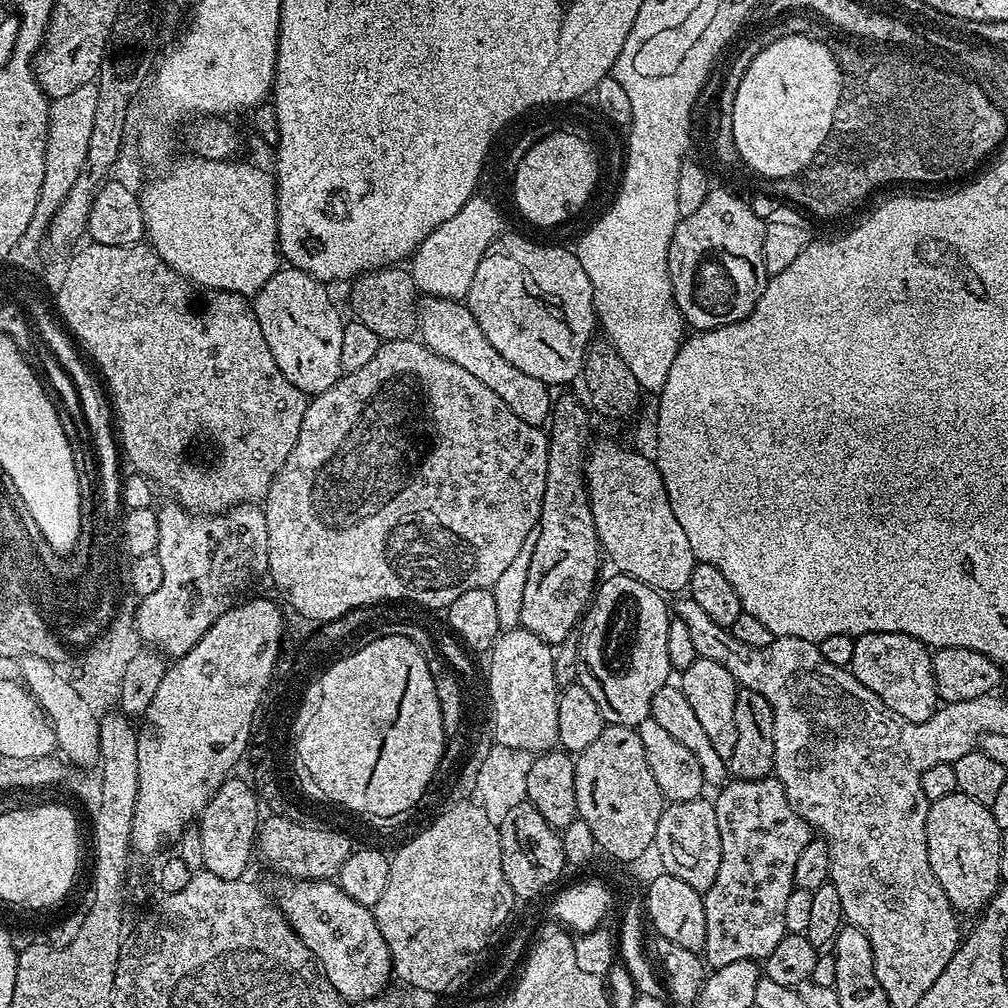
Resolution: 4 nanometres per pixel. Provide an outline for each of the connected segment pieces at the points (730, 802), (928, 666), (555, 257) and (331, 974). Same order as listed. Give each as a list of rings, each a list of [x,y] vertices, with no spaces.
[[[729,779],[714,796],[718,814],[718,838],[722,838],[722,862],[718,878],[702,894],[706,910],[706,942],[702,959],[709,969],[730,962],[763,962],[786,935],[786,901],[794,882],[794,865],[814,839],[812,825],[790,806],[779,780]]]
[[[867,632],[865,636],[855,637],[850,671],[866,690],[874,690],[894,714],[902,714],[902,718],[910,722],[926,722],[936,713],[938,697],[932,652],[928,645],[918,642],[918,638],[910,638],[910,634]]]
[[[497,236],[495,247],[478,262],[478,270],[474,270],[474,282],[470,282],[466,303],[478,326],[482,326],[482,334],[490,338],[490,346],[494,346],[510,366],[518,366],[518,370],[530,374],[530,378],[557,386],[568,384],[583,373],[584,355],[593,343],[592,331],[597,331],[598,321],[590,278],[586,278],[586,270],[582,270],[582,262],[571,247],[535,244],[524,236]]]
[[[281,879],[281,884],[276,888],[274,903],[280,913],[288,919],[288,924],[294,930],[294,934],[310,950],[312,959],[316,961],[319,971],[334,986],[341,1000],[349,1005],[358,1006],[364,1000],[373,1000],[381,995],[388,984],[388,979],[393,979],[392,959],[388,953],[386,942],[376,925],[373,909],[362,906],[346,894],[339,883],[332,880],[293,880]]]

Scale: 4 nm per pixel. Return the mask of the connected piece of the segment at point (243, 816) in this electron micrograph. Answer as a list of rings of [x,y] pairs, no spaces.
[[[229,778],[224,781],[222,786],[218,786],[214,798],[210,798],[210,802],[198,817],[198,827],[202,836],[203,861],[205,863],[203,871],[218,874],[218,878],[226,878],[227,880],[239,880],[247,873],[244,871],[247,870],[248,863],[252,860],[252,852],[254,856],[256,833],[262,823],[262,815],[260,816],[262,804],[253,785],[247,779],[246,781],[236,779]]]

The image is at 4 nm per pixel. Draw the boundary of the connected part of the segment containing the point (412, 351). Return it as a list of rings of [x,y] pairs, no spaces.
[[[419,339],[385,340],[378,346],[378,354],[370,358],[362,370],[354,370],[340,377],[330,390],[317,392],[309,399],[306,414],[302,418],[302,430],[298,430],[298,442],[290,450],[290,458],[276,472],[262,507],[268,531],[267,575],[284,591],[286,599],[300,616],[315,622],[339,618],[348,611],[364,605],[384,602],[411,602],[425,610],[447,609],[458,594],[479,588],[495,589],[498,578],[506,574],[506,566],[514,562],[526,534],[540,523],[542,494],[546,490],[548,469],[548,437],[543,427],[522,422],[494,390],[480,387],[479,382],[462,366],[454,366],[446,358],[434,354]]]

